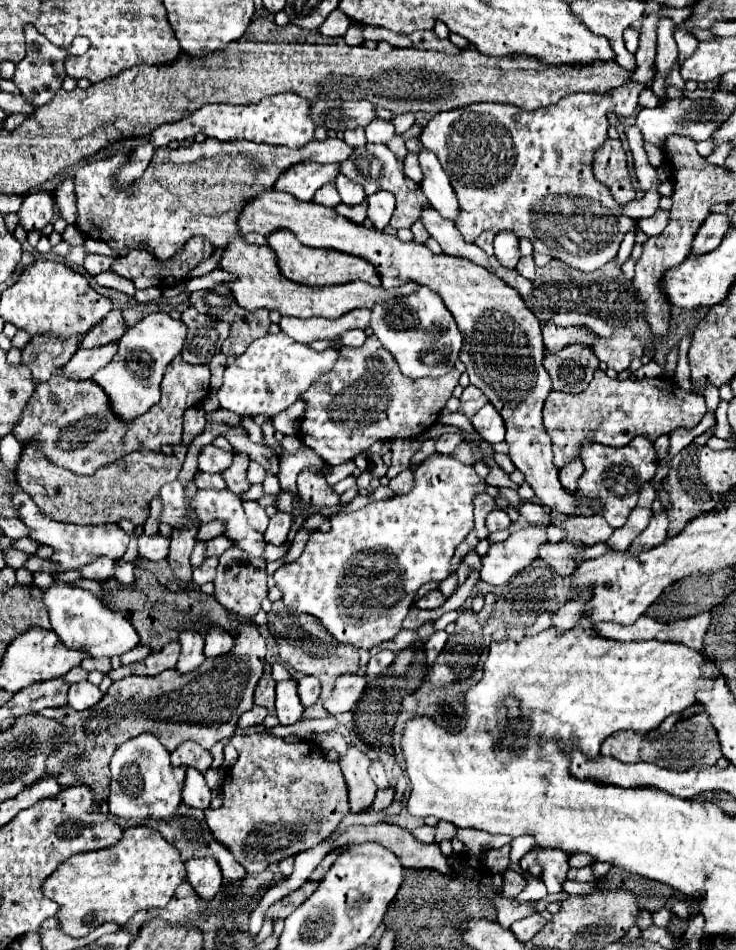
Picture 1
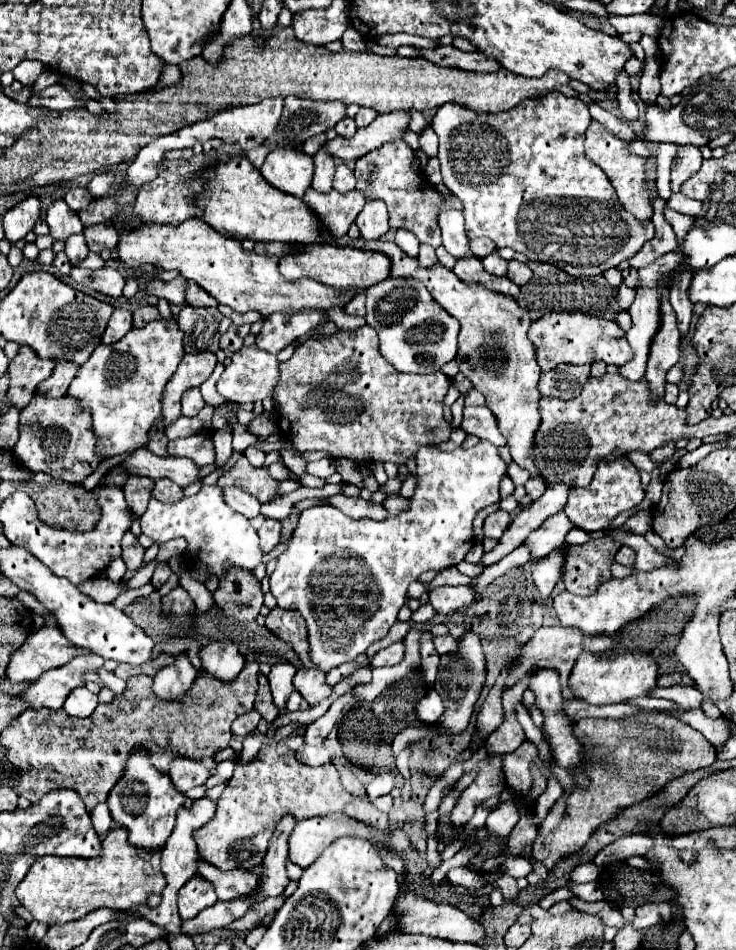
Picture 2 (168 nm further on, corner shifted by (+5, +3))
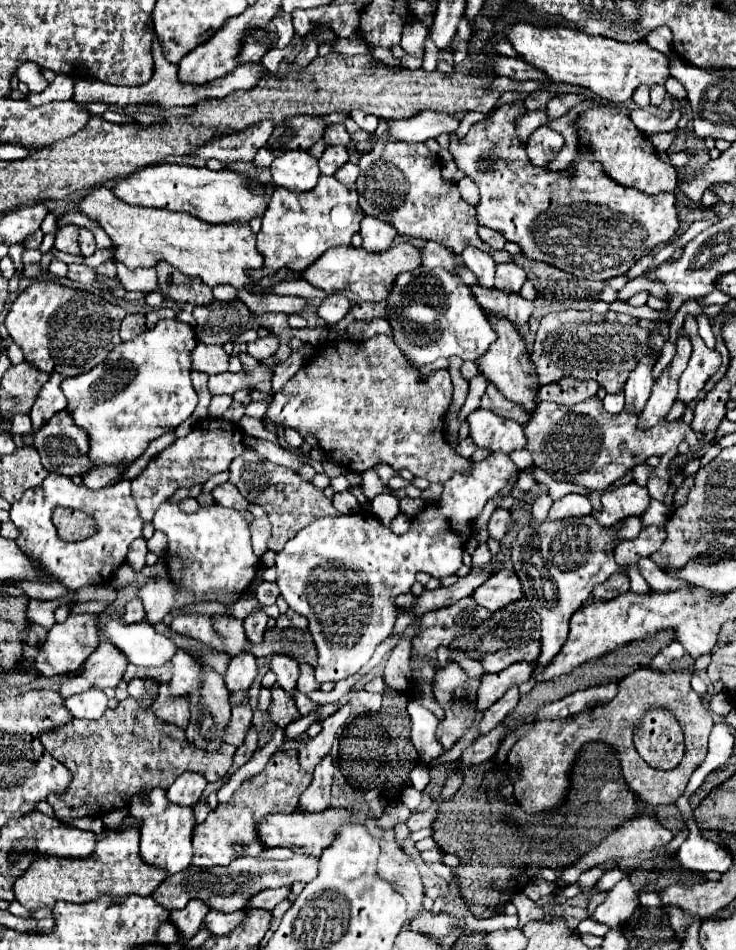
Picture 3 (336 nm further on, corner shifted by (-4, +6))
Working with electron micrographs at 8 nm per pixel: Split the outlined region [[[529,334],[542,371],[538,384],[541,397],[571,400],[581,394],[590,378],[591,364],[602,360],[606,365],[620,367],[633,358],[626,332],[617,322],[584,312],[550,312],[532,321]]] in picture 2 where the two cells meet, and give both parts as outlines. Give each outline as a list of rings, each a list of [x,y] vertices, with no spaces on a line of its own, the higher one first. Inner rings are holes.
[[[553,311],[532,321],[529,330],[535,345],[537,362],[542,372],[560,363],[593,364],[602,360],[606,365],[624,366],[633,358],[626,332],[613,320],[584,314],[584,312]]]
[[[560,363],[556,368],[542,372],[539,379],[541,397],[551,396],[571,400],[581,394],[590,378],[591,365]]]

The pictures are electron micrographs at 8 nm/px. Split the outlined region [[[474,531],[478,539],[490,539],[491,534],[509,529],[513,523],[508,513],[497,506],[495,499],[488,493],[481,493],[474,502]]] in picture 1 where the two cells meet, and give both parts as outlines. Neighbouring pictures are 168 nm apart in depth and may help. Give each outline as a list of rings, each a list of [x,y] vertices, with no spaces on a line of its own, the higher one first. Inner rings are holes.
[[[481,493],[474,502],[474,517],[475,517],[475,527],[474,531],[478,535],[478,539],[490,539],[491,533],[486,527],[486,519],[491,511],[499,509],[495,499],[492,498],[488,493]]]
[[[501,508],[491,511],[486,519],[486,527],[491,534],[495,534],[502,529],[509,529],[512,523],[508,513]]]

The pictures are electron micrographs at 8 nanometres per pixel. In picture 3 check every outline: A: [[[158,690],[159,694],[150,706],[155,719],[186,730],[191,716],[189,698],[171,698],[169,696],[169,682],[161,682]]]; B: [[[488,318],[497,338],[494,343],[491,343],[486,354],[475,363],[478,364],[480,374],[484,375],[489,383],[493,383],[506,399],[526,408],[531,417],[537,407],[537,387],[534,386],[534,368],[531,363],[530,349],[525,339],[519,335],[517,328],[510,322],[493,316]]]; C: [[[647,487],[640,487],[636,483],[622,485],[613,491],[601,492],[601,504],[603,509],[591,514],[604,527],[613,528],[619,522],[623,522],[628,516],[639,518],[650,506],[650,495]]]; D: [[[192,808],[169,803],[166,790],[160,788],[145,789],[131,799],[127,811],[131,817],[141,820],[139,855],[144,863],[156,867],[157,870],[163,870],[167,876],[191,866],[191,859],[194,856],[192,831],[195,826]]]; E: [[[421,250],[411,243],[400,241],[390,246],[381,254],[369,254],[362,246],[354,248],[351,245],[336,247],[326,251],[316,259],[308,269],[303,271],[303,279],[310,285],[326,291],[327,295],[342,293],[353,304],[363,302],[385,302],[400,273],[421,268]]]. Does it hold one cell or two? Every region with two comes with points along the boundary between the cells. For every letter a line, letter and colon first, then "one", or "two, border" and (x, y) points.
A: one
B: one
C: one
D: one
E: one

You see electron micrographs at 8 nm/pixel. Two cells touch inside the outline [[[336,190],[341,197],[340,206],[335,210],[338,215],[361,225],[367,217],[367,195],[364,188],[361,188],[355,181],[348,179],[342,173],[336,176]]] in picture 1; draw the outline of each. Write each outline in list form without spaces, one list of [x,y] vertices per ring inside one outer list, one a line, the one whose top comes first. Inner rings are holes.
[[[342,173],[336,176],[336,190],[341,197],[341,203],[345,205],[359,205],[362,201],[367,200],[364,188],[361,188],[355,181],[348,179]]]
[[[364,200],[359,205],[345,205],[341,203],[340,206],[336,206],[335,210],[338,215],[361,225],[367,217],[367,205],[368,201]]]

